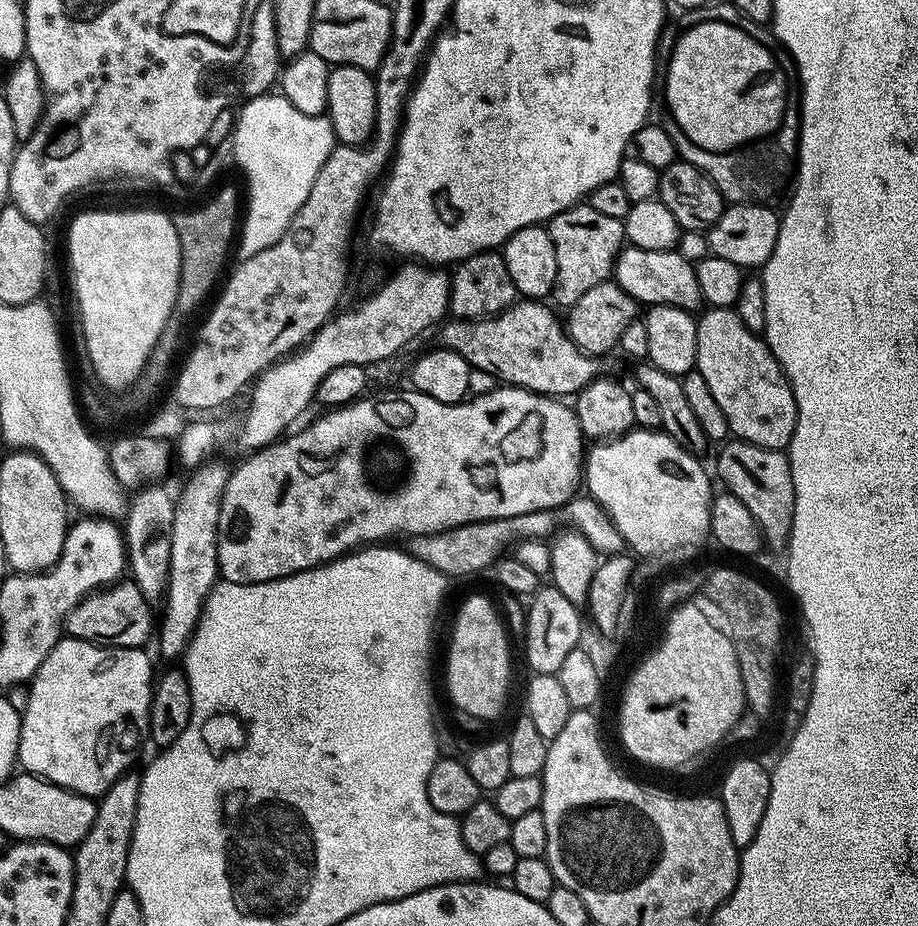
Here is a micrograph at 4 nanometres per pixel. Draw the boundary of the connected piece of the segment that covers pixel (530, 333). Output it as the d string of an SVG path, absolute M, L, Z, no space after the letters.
M520 300L497 317L477 322L449 321L443 325L443 345L467 361L471 369L498 377L507 385L556 398L577 395L597 377L597 361L572 344L563 325L542 304Z

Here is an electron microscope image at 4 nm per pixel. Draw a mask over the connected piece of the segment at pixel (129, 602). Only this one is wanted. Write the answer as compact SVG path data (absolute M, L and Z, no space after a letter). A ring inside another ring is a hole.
M124 578L107 588L92 592L82 603L68 615L66 621L67 635L74 640L85 640L91 644L101 644L103 648L144 648L147 645L148 635L154 632L154 616L150 609L150 601L142 594L135 579Z

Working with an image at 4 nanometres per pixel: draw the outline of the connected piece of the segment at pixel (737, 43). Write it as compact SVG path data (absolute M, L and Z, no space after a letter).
M702 22L684 33L678 42L678 58L674 58L669 62L666 72L666 102L677 126L683 132L682 136L686 140L700 141L700 144L711 148L717 153L730 150L730 148L742 144L743 141L754 140L754 138L758 138L758 136L772 130L774 125L777 124L778 118L782 117L782 107L788 102L787 97L784 96L785 92L786 78L771 52L744 31L724 22Z

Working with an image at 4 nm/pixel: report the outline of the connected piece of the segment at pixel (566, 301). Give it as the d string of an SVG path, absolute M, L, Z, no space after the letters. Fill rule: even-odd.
M581 202L547 221L550 242L556 259L556 285L551 299L556 299L564 310L569 310L584 294L607 281L613 275L617 259L625 247L625 221L606 218L598 214L591 203Z

